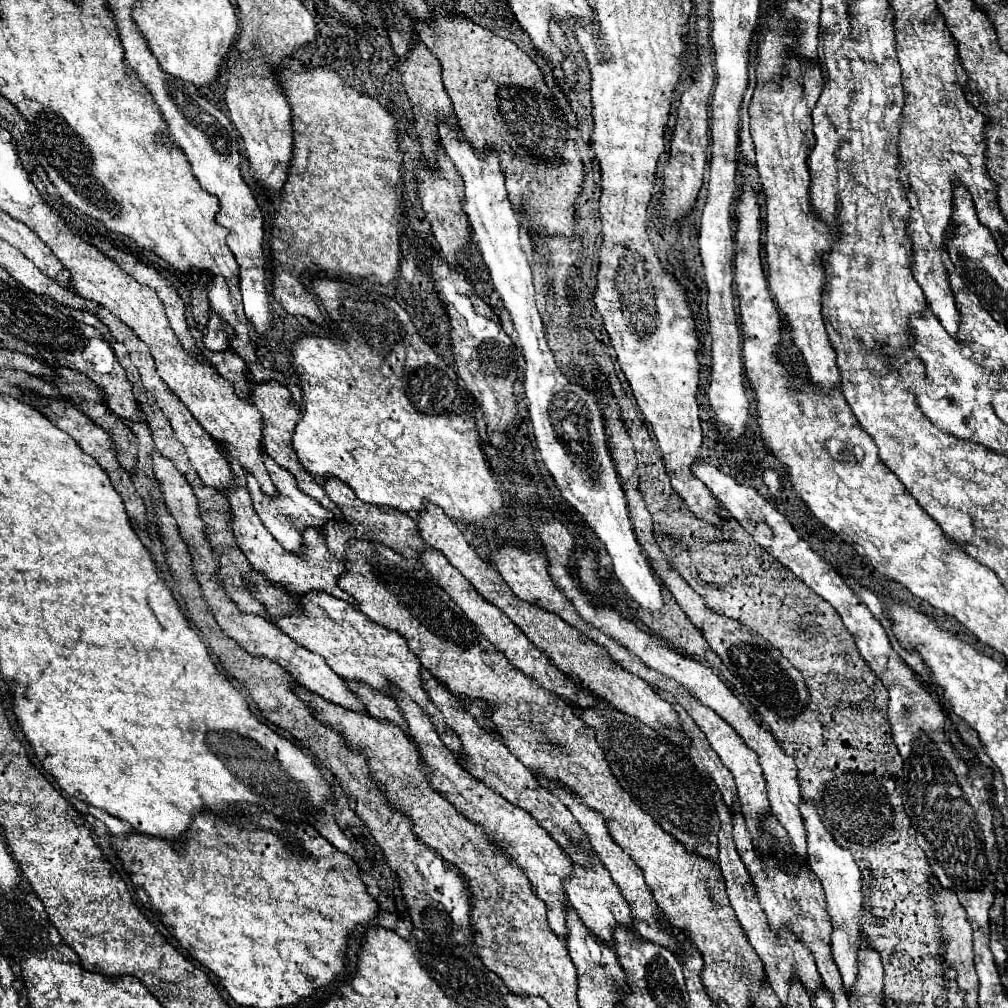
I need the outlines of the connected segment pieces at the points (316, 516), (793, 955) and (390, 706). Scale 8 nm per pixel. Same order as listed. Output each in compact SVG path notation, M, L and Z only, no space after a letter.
M269 457L265 459L265 467L269 469L269 475L271 475L275 487L277 487L277 497L269 499L267 495L263 495L263 491L259 489L257 479L251 473L247 473L247 489L249 489L249 495L253 499L253 507L255 507L257 515L259 515L259 519L263 521L263 525L283 545L283 549L287 549L291 553L301 553L303 551L303 531L309 529L309 527L323 529L325 523L329 519L333 519L333 513L327 511L327 509L323 509L315 499L311 499L305 493L301 493L297 489L295 477L287 469L275 465L275 461L271 461Z
M713 795L713 801L717 805L717 813L719 813L719 819L721 819L721 831L719 831L719 867L721 867L725 885L727 885L729 903L735 909L737 919L739 919L741 927L747 933L747 939L755 947L755 953L759 955L759 959L763 961L763 965L767 969L767 979L769 979L771 989L775 991L775 995L785 1005L789 989L791 989L791 979L797 975L799 983L805 987L807 995L813 999L817 995L817 991L823 989L823 981L821 981L821 975L819 975L819 971L815 967L815 961L813 961L811 953L807 953L807 949L803 949L803 945L799 945L795 941L795 937L791 937L791 933L781 933L781 937L775 937L775 933L771 933L771 929L767 925L767 919L765 919L765 913L763 913L763 909L761 909L761 905L759 905L759 901L755 897L755 889L751 885L751 877L749 877L749 873L747 873L747 869L745 869L737 849L735 849L735 843L733 843L733 833L731 833L733 831L733 817L731 817L731 811L723 805L719 795Z
M349 685L349 689L355 691L355 695L359 695L363 703L367 703L367 709L371 711L373 717L381 717L385 721L393 721L395 725L401 725L403 731L411 737L409 725L395 701L391 701L389 697L383 697L383 693L375 693L373 689L359 689L359 685Z

